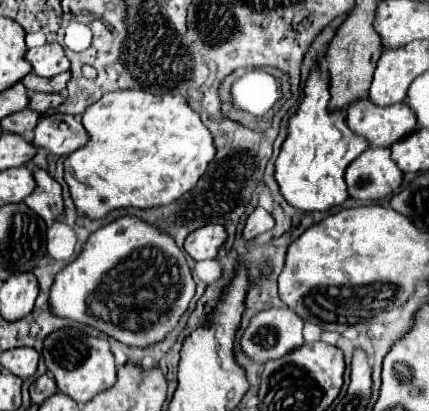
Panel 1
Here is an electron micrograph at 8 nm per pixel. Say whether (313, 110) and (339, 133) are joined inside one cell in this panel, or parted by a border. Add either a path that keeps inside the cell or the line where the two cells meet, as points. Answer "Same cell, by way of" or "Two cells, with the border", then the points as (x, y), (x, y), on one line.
Same cell, by way of (311, 129), (328, 132)

